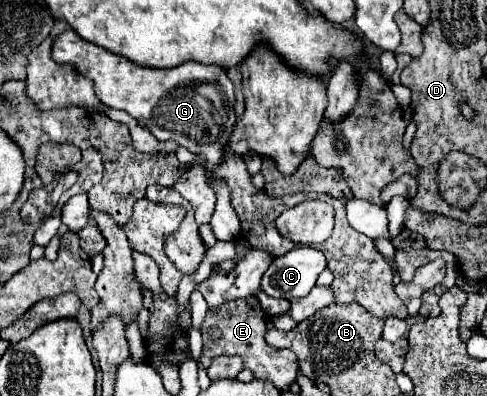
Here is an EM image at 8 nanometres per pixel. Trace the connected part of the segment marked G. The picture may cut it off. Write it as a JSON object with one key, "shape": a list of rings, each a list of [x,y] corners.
{"shape":[[[67,29],[63,35],[57,37],[53,45],[53,59],[59,63],[71,63],[81,75],[93,79],[95,95],[103,105],[127,111],[159,141],[173,139],[177,145],[183,145],[191,153],[205,155],[205,173],[209,175],[209,185],[217,195],[215,213],[209,225],[219,241],[233,241],[241,237],[241,221],[231,205],[227,181],[215,175],[215,169],[221,165],[223,147],[233,133],[233,125],[237,121],[233,107],[235,87],[223,67],[203,65],[197,61],[187,61],[171,69],[141,67],[121,55],[115,55],[99,45],[85,41],[73,29]]]}

